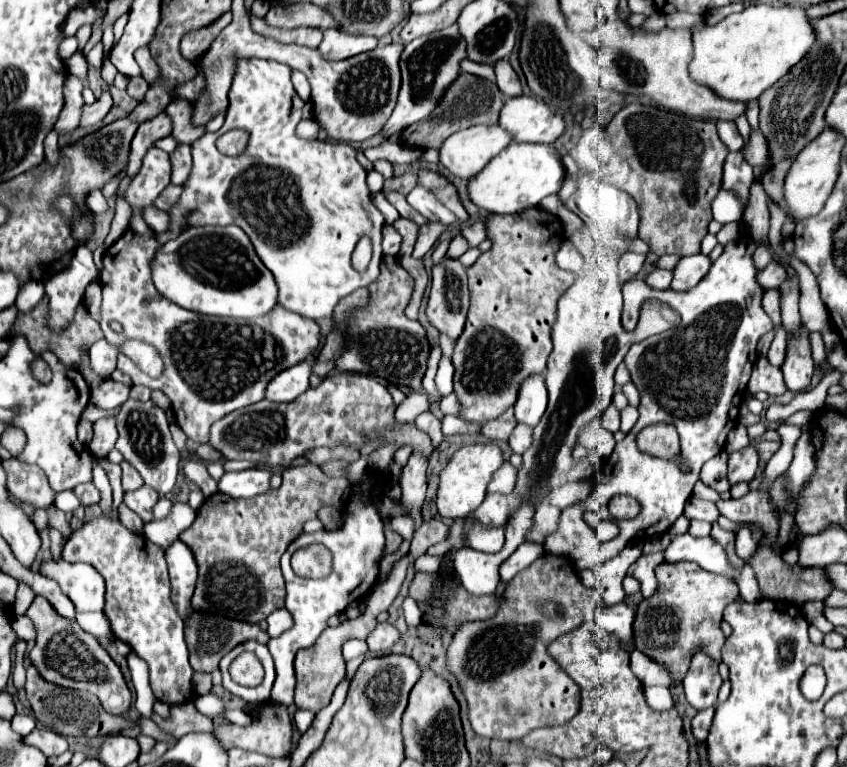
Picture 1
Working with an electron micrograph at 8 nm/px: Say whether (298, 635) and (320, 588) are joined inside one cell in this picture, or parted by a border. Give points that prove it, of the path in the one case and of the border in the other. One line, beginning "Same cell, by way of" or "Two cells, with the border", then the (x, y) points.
Same cell, by way of (308, 609)

